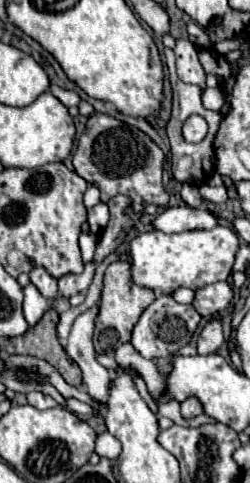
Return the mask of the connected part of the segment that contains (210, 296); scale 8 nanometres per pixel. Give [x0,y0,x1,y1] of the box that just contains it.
[192,281,234,319]

